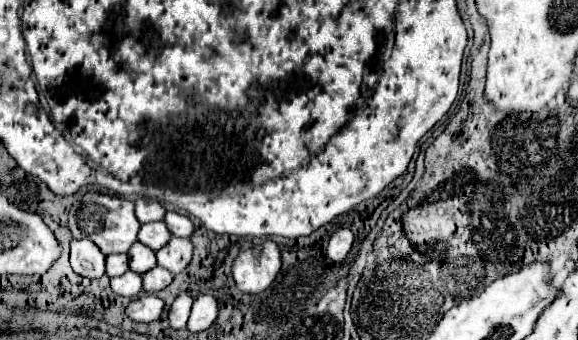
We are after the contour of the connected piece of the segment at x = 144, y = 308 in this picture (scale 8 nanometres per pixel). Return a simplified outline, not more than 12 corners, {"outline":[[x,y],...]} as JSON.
{"outline":[[141,295],[127,305],[127,315],[139,323],[161,317],[165,303]]}

